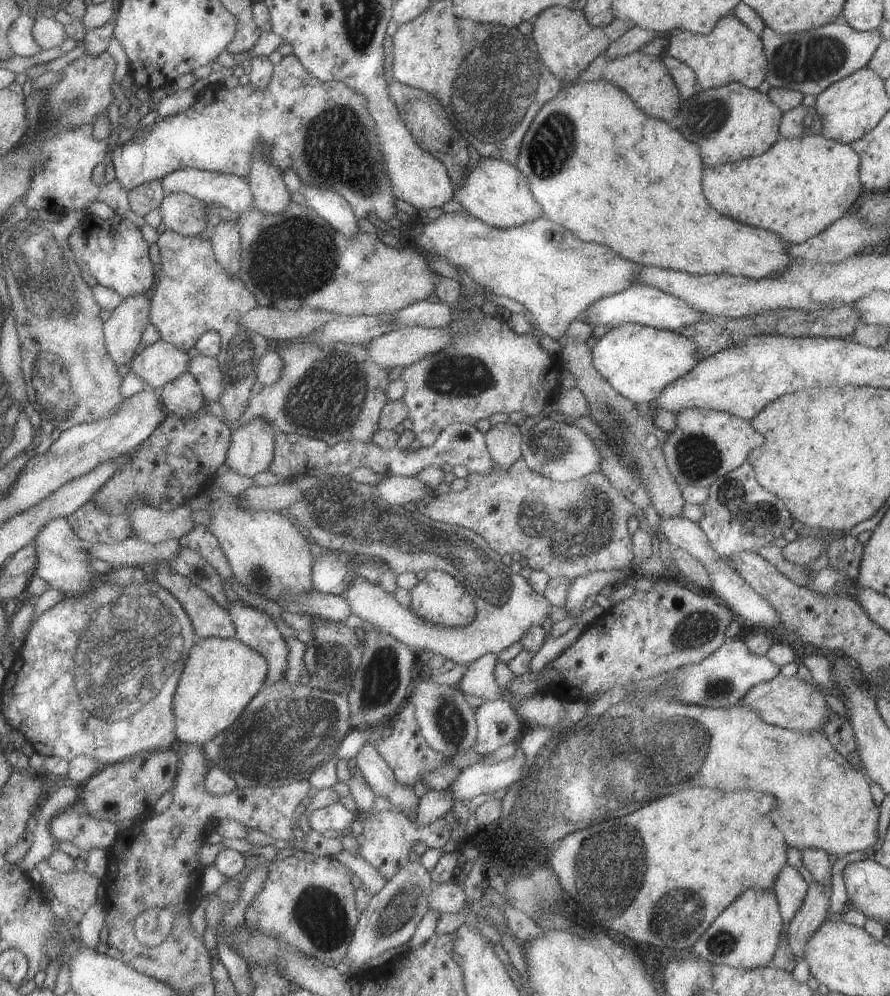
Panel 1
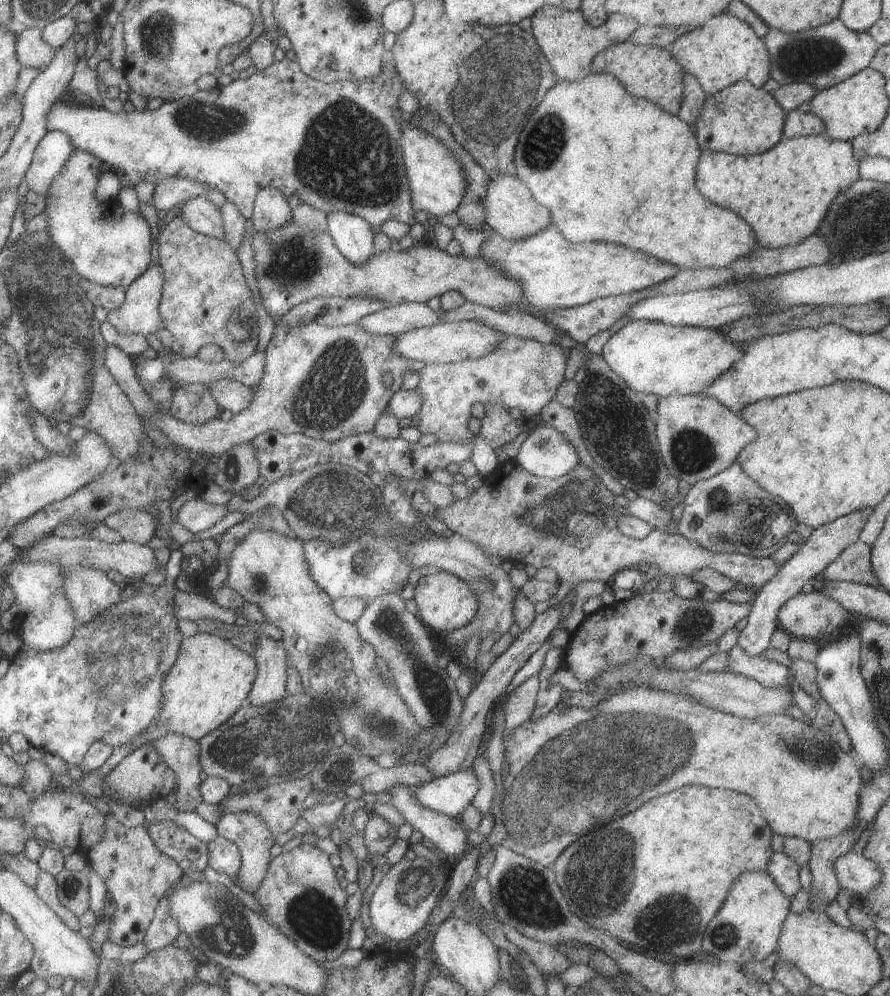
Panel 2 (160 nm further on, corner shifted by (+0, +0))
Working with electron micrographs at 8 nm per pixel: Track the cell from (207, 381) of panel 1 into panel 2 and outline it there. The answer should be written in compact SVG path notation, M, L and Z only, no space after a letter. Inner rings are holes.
M219 379L208 384L210 393L221 410L227 409L233 415L249 406L254 392L251 387L233 379Z

